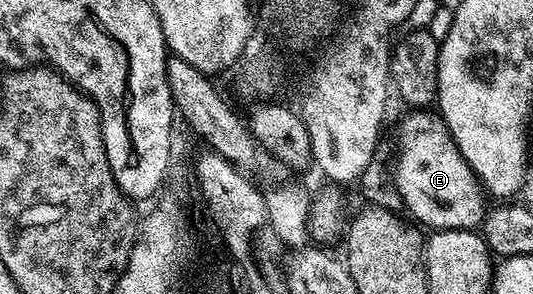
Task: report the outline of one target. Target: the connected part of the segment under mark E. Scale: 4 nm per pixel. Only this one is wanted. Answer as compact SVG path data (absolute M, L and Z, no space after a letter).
M414 108L409 111L410 115L403 120L398 126L398 146L396 142L396 160L398 156L398 163L392 166L392 173L395 184L398 186L399 196L402 197L403 207L408 211L410 209L409 217L413 219L415 223L421 224L423 227L431 226L429 229L431 231L437 232L439 230L474 230L475 227L483 221L484 215L488 209L488 203L482 199L482 190L484 194L484 186L480 181L474 170L466 163L464 156L456 148L456 144L452 140L452 136L448 132L448 128L442 123L441 117L437 113L431 112L426 108Z

